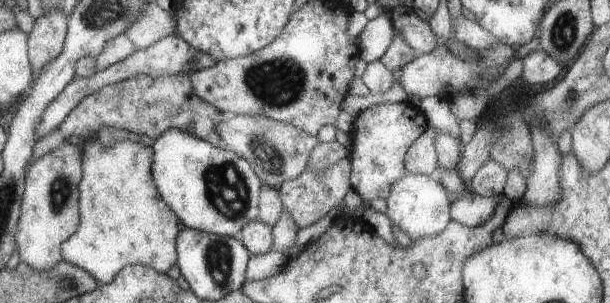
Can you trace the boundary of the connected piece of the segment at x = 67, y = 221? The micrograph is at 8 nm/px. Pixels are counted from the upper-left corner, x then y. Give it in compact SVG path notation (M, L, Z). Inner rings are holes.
M64 143L56 151L36 159L30 163L30 171L26 171L26 193L22 195L22 207L16 227L16 243L20 263L28 263L38 271L46 271L56 267L60 257L60 243L70 239L70 235L78 227L78 183L80 183L80 161L82 161L82 145Z

